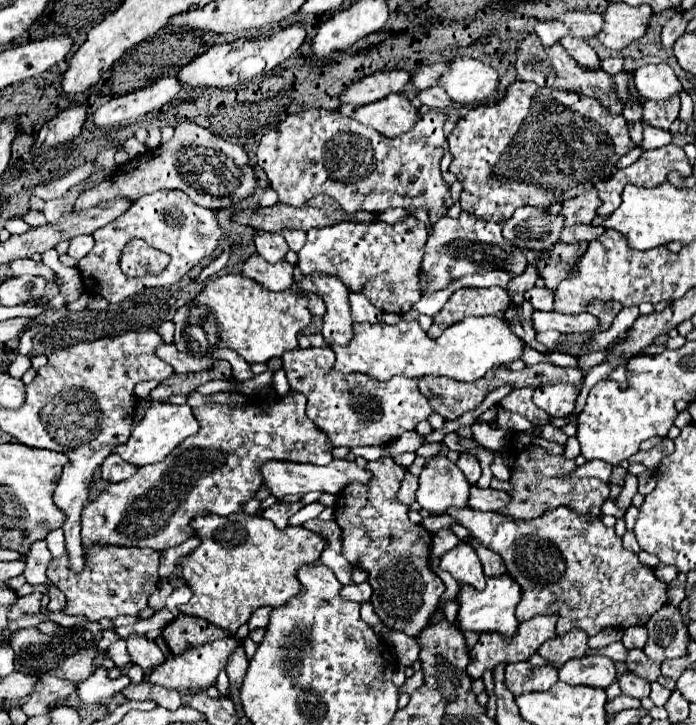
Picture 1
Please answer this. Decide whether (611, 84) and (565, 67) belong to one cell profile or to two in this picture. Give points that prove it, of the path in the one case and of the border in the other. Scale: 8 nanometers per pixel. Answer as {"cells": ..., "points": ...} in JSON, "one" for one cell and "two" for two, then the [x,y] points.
{"cells":"one","points":[[597,79]]}

